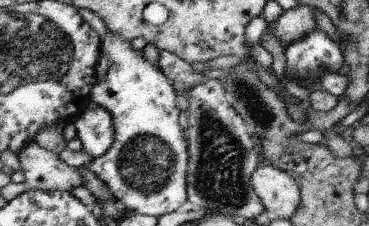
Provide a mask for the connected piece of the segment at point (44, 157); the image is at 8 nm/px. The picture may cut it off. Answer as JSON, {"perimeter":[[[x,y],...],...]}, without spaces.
{"perimeter":[[[34,141],[16,153],[27,191],[71,191],[83,185],[79,169],[66,165],[55,153],[41,149]]]}

